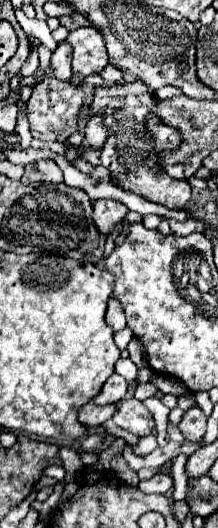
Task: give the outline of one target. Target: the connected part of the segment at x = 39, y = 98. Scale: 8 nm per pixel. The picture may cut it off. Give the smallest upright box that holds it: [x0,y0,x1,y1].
[28,71,84,141]

